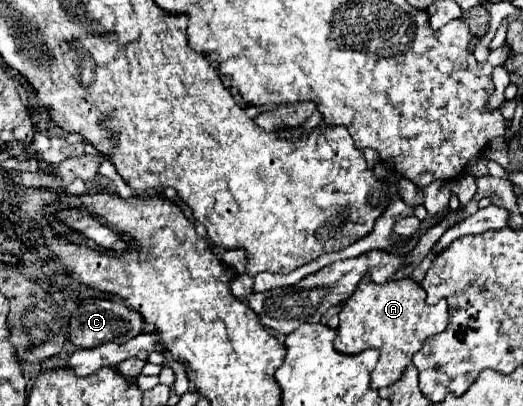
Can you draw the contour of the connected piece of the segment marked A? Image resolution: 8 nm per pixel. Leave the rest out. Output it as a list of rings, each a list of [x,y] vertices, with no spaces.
[[[366,277],[366,279],[362,279],[362,283],[354,291],[354,295],[344,303],[338,317],[340,317],[340,327],[338,327],[338,337],[334,341],[334,347],[340,353],[354,355],[354,353],[360,353],[360,351],[370,349],[370,347],[380,349],[378,365],[372,371],[372,387],[380,389],[380,387],[386,387],[388,383],[394,383],[396,379],[400,379],[404,367],[412,361],[412,355],[422,347],[422,343],[428,337],[446,329],[446,325],[448,325],[448,305],[446,305],[446,299],[440,299],[436,305],[426,305],[426,291],[412,277],[388,281],[388,283],[382,283],[382,285],[378,285],[370,277]]]

